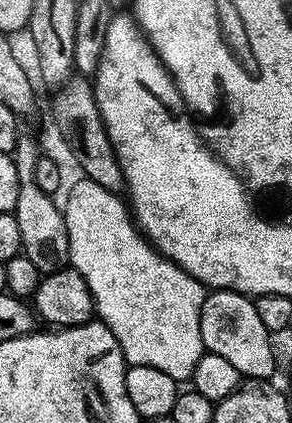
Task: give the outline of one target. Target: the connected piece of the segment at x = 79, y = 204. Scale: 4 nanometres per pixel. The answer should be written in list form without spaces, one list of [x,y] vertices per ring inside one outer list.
[[[91,181],[73,186],[67,197],[67,206],[62,206],[61,212],[65,231],[69,235],[72,262],[79,265],[91,280],[99,296],[102,328],[117,343],[120,357],[128,366],[153,367],[153,371],[161,371],[161,375],[173,379],[177,386],[194,386],[198,382],[204,361],[209,357],[201,323],[204,290],[164,262],[159,254],[151,252],[133,234],[122,204],[116,198],[114,201],[101,186],[94,185]]]

